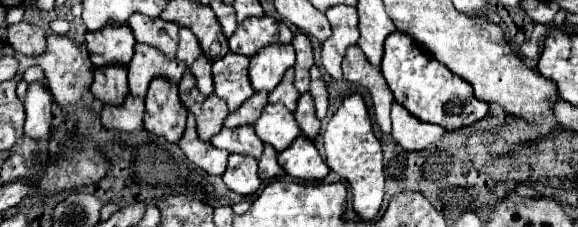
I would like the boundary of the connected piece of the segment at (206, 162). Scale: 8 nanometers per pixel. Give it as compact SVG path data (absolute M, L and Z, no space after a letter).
M188 113L188 123L186 123L186 131L180 139L180 149L186 153L186 157L196 163L198 167L202 167L206 173L210 175L222 175L228 163L228 155L222 149L216 149L212 143L200 141L198 133L196 133L196 121L194 115Z

